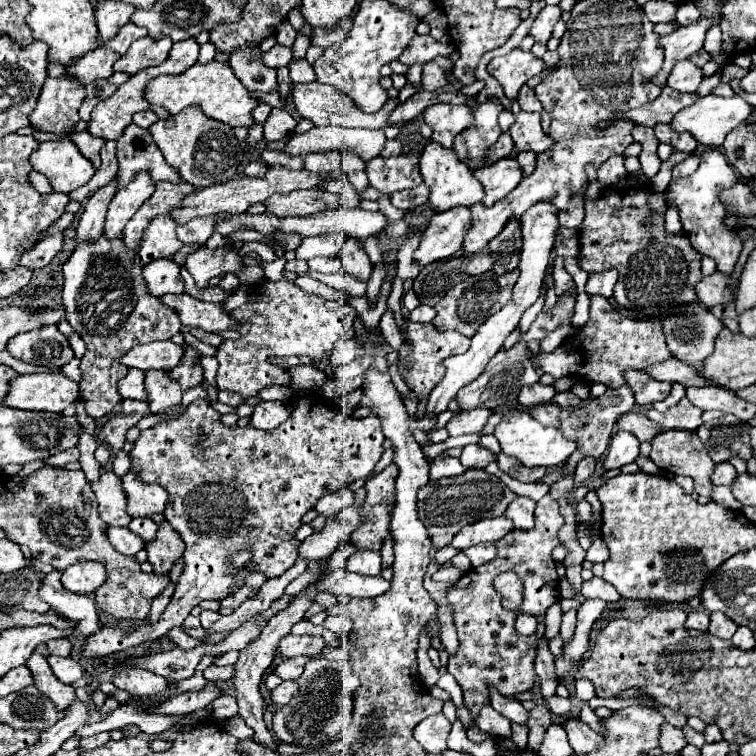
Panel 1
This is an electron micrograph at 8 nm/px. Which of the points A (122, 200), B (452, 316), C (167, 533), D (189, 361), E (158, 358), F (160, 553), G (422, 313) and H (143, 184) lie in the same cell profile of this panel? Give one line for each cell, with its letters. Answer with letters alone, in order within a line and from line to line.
A H
B
C F
D
E
G

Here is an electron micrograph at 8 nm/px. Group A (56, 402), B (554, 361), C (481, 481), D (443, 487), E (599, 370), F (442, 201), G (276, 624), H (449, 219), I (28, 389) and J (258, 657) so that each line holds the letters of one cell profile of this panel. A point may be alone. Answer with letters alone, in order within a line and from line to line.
A I
B E
C D
F
G J
H

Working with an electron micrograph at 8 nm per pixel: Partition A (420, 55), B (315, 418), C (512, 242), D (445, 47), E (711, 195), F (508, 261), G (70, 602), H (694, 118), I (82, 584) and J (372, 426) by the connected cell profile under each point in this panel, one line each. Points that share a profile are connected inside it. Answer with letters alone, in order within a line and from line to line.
A D
B J
C F
E
G
H
I

